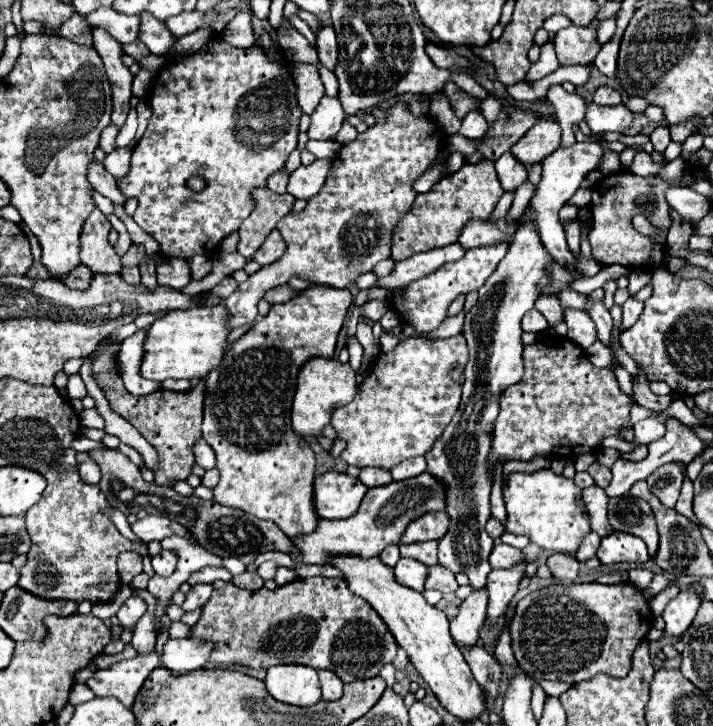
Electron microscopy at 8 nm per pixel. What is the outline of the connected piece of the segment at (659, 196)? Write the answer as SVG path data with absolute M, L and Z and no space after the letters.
M621 172L619 176L605 176L603 182L593 186L593 198L591 198L591 216L593 216L593 228L589 232L589 242L593 248L593 256L601 264L621 264L627 268L651 268L651 246L653 242L647 236L641 236L633 226L631 218L635 214L643 214L651 220L653 226L669 230L671 218L669 218L669 204L665 200L665 190L671 184L657 178L657 176L635 176L629 172Z

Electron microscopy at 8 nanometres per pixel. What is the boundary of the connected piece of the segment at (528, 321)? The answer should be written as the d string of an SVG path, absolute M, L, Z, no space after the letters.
M533 308L531 312L527 312L527 314L521 318L521 326L523 326L525 332L535 332L535 334L539 334L539 332L543 332L549 324L547 324L547 320L543 318L543 314Z

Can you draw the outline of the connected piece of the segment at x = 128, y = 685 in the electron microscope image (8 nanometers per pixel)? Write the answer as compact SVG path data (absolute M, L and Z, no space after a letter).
M153 648L149 654L121 660L103 670L97 670L93 678L87 680L87 686L95 692L95 696L115 696L119 702L131 708L145 678L157 666L159 666L159 656L157 648Z

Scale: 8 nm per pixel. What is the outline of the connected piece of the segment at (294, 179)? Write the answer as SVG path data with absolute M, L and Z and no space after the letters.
M315 160L309 166L299 166L295 172L289 174L287 190L299 200L309 200L323 188L329 168L331 160Z

